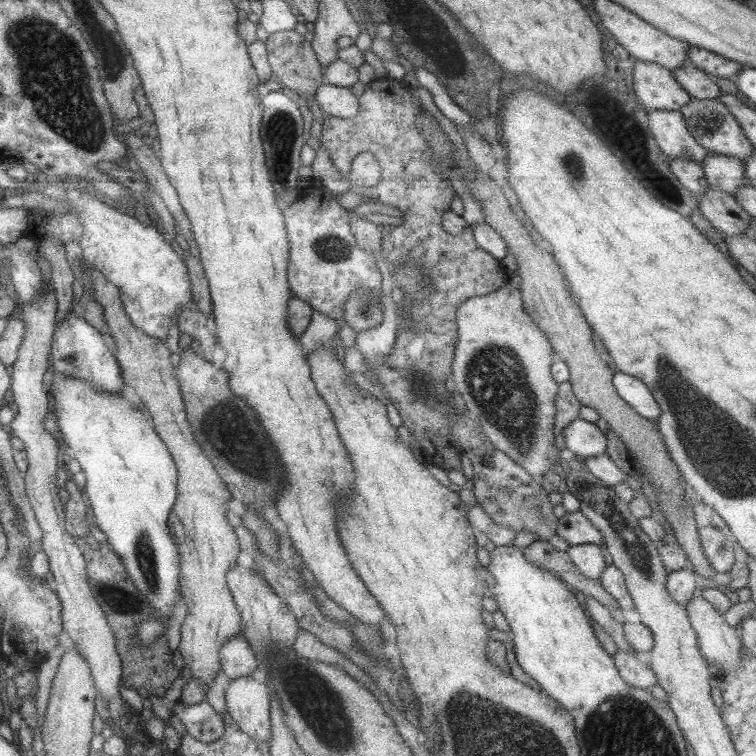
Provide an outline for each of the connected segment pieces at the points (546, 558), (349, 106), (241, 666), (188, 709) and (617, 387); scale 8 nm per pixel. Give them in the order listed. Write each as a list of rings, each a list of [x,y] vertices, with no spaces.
[[[533,541],[521,548],[525,560],[557,575],[567,586],[573,587],[579,595],[589,595],[608,608],[618,608],[616,600],[601,587],[598,579],[588,580],[571,562],[565,551],[558,551],[547,541]]]
[[[323,82],[317,87],[314,99],[319,108],[339,119],[353,118],[359,109],[358,98],[351,89]]]
[[[239,634],[230,636],[218,648],[220,670],[233,680],[245,677],[257,670],[256,658],[253,649]]]
[[[205,698],[198,704],[189,705],[178,700],[172,706],[171,715],[183,723],[189,736],[204,743],[217,740],[224,729],[221,717],[213,711]]]
[[[614,372],[612,386],[615,392],[629,405],[637,414],[650,421],[656,420],[660,408],[653,398],[652,392],[647,386],[633,375],[623,372]]]

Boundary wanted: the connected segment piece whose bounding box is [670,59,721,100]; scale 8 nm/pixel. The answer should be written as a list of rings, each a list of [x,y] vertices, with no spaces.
[[[685,59],[679,66],[670,71],[679,86],[686,90],[690,97],[718,100],[721,90],[716,85],[715,79],[697,68],[689,59]]]

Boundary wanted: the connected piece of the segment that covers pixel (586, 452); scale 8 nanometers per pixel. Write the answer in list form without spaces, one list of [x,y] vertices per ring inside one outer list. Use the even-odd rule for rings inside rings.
[[[579,417],[566,424],[560,432],[565,449],[585,460],[606,454],[606,439],[595,423],[581,420]]]

